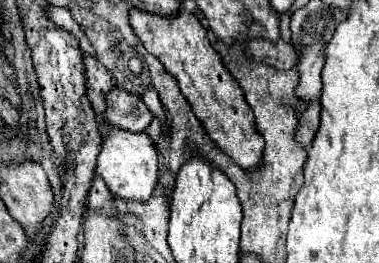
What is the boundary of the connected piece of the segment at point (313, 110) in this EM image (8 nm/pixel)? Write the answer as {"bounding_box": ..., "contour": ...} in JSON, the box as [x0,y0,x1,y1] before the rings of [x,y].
{"bounding_box":[297,98,321,146],"contour":[[[319,98],[313,102],[307,102],[307,108],[303,110],[297,126],[297,140],[303,146],[309,146],[319,130],[319,114],[321,114],[321,102]]]}

